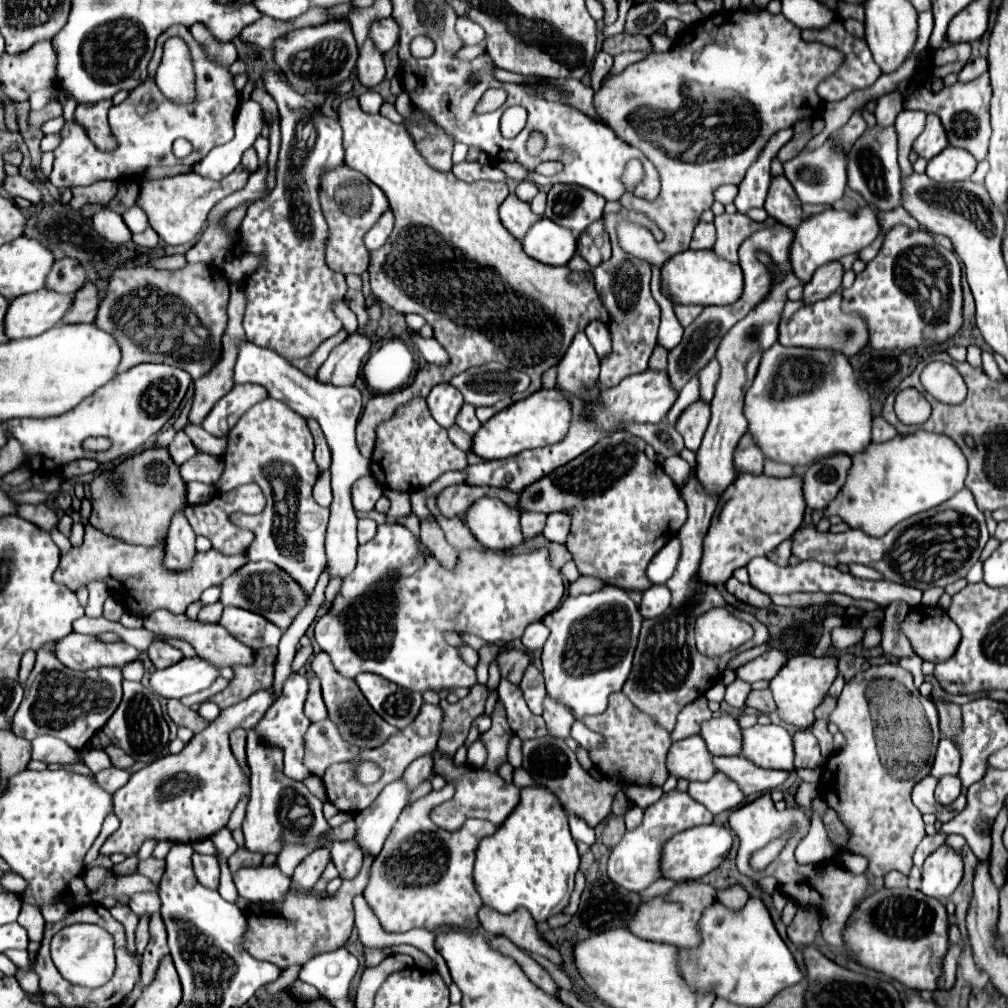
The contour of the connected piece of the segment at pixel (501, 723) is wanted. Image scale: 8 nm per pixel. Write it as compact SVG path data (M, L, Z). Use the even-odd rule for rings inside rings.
M500 700L496 702L496 708L492 712L492 728L488 732L484 732L482 738L488 748L488 760L486 760L484 768L490 772L496 772L498 764L506 762L506 748L512 738L512 730L506 722L506 712L504 712L504 706Z

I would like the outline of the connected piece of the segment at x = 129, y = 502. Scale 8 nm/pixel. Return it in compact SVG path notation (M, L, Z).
M152 448L124 460L116 472L98 476L92 482L92 494L90 524L128 544L142 546L154 546L166 538L172 514L186 506L186 484L180 478L178 466L170 460L166 450Z

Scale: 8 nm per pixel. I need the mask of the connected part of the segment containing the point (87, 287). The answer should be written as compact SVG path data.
M86 282L76 294L70 312L62 318L62 324L78 324L78 322L94 322L98 310L98 290L92 282Z

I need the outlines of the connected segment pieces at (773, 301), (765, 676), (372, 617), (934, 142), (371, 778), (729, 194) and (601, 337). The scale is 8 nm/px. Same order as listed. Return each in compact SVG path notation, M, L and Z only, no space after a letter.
M794 274L778 280L778 284L774 284L774 288L770 290L770 296L766 296L766 300L762 300L762 304L758 304L758 308L754 308L754 312L746 314L738 324L734 324L734 328L730 328L730 332L726 332L726 336L722 338L722 342L718 346L716 358L722 366L722 374L716 384L716 394L710 402L712 420L704 434L702 446L698 448L698 480L712 494L722 494L736 478L732 454L734 454L738 440L746 434L746 428L748 428L748 420L744 416L744 394L756 376L762 352L778 340L778 322L782 318L782 308L788 300L786 292L798 284L802 284L802 282Z
M770 650L744 666L738 668L738 676L746 682L756 682L756 680L772 680L780 668L788 662L788 654L782 650Z
M380 524L378 526L378 534L370 542L366 542L364 546L358 548L358 564L356 564L354 572L344 578L342 588L340 588L336 600L332 602L330 610L316 622L316 640L328 640L330 656L342 656L342 674L346 678L356 678L356 674L360 674L360 672L371 672L402 686L402 688L410 688L416 692L426 692L426 690L438 692L438 688L442 688L442 686L472 686L476 682L476 672L474 672L474 668L466 666L460 660L456 648L452 648L444 642L444 638L442 638L444 630L452 630L460 636L462 634L476 634L484 642L512 642L512 640L518 640L522 636L522 632L526 630L528 624L540 622L548 612L552 612L562 602L562 596L564 596L562 574L550 566L548 552L544 548L530 552L530 554L520 554L520 556L504 556L502 552L494 552L494 550L462 550L458 556L460 556L460 560L458 560L456 570L454 572L444 570L436 558L422 558L420 550L418 550L416 536L408 528L398 526L398 524Z
M928 114L928 118L926 118L926 128L924 128L924 132L916 138L916 142L914 142L912 146L914 146L914 150L916 150L922 158L926 158L926 160L934 158L936 154L940 154L940 152L948 146L948 138L946 138L944 126L942 126L942 122L940 122L940 118L938 118L936 114Z
M364 762L364 764L360 764L356 768L356 778L362 784L374 784L380 778L380 774L382 774L382 770L376 764L372 764L372 762Z
M734 184L720 186L720 188L714 192L716 200L718 200L718 202L722 202L722 204L730 204L730 202L734 202L736 194L738 194L738 186L734 186Z
M594 320L588 324L586 328L586 336L590 340L590 344L594 346L598 358L606 358L610 354L610 348L612 348L612 340L610 340L610 332L606 326L602 326L602 322Z

